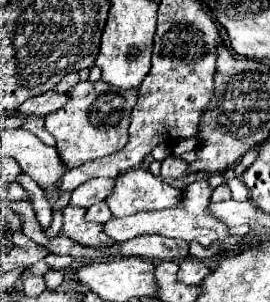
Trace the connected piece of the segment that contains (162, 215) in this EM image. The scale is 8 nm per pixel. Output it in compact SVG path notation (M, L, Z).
M198 180L192 182L190 186L186 186L180 194L180 204L176 208L166 208L166 210L154 210L154 212L138 212L132 216L124 216L124 218L116 218L112 216L106 224L104 224L104 232L108 236L112 236L116 242L124 242L130 240L134 236L140 234L160 234L160 236L168 236L168 238L182 238L186 242L200 242L202 246L210 246L212 242L222 242L224 250L232 250L244 244L242 238L238 236L230 236L228 234L228 226L224 226L222 222L216 222L214 218L208 218L204 214L208 202L210 202L210 194L212 188L206 184L206 180Z

